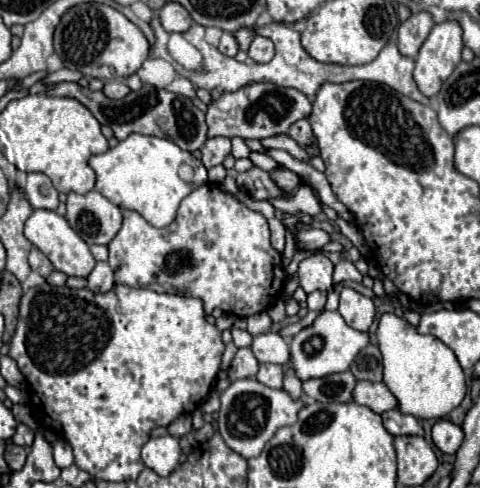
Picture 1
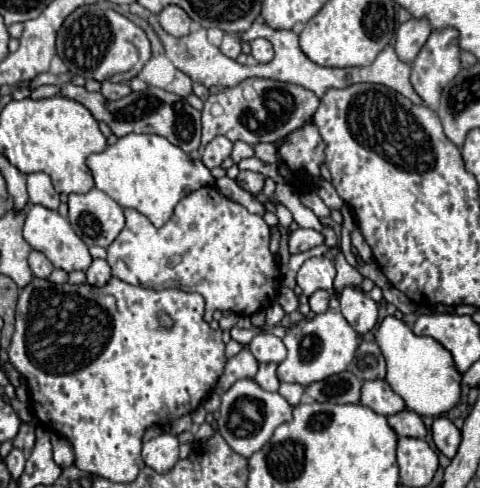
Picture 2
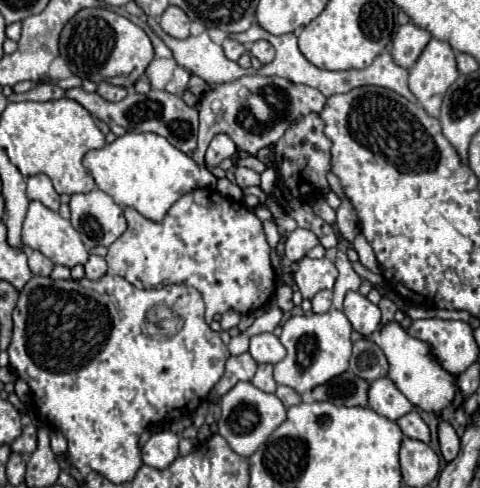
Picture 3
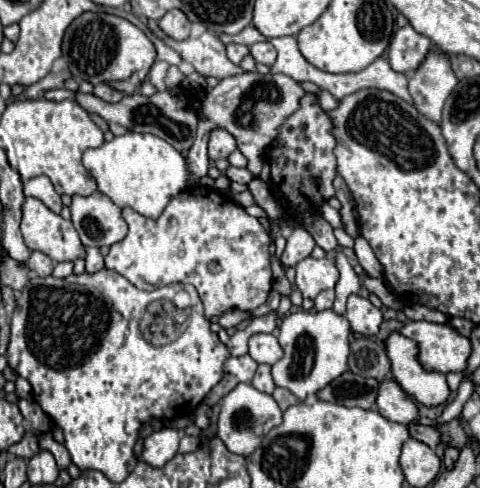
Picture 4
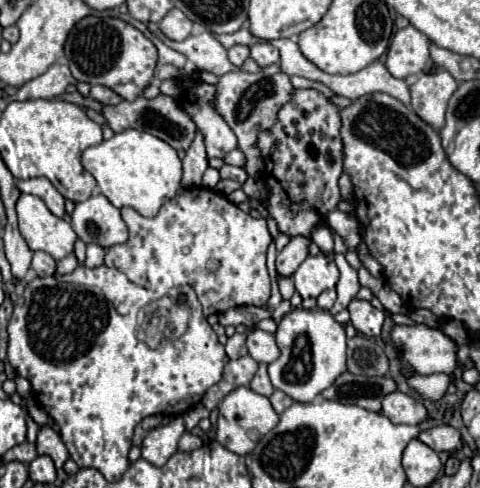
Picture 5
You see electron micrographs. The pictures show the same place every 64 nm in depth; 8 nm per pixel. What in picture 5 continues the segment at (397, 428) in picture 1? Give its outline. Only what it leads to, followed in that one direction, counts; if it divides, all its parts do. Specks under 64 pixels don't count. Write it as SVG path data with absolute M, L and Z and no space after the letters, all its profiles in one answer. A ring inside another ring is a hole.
M442 424L442 426L434 426L430 430L424 430L418 434L418 438L428 444L432 450L444 450L448 454L456 454L458 450L464 448L464 438L460 434L460 430L456 430L450 424Z

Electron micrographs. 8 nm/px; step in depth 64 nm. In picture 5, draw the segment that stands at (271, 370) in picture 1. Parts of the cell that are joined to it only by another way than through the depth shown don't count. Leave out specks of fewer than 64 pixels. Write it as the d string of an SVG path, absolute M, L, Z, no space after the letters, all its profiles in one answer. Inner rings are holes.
M260 364L256 376L254 376L252 382L250 382L250 388L252 388L254 392L262 394L262 396L270 396L270 394L274 392L274 388L272 388L272 384L270 384L270 378L268 378L268 372L266 372L266 364Z

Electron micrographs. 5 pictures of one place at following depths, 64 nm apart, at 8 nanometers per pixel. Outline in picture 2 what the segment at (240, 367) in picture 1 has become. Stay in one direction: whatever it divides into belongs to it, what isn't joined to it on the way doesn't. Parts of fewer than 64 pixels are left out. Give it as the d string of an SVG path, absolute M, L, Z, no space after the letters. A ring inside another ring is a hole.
M244 348L240 354L236 354L234 358L230 358L230 360L226 362L226 368L224 368L224 374L222 374L220 380L218 380L216 392L222 394L222 392L226 392L236 380L254 378L256 372L258 372L258 362L256 362L256 358L250 354L250 350Z

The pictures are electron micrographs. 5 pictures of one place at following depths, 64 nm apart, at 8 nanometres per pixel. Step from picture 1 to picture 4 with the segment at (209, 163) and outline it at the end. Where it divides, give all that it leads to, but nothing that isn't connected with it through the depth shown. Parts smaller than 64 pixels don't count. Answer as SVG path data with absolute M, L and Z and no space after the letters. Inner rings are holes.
M214 128L210 132L210 142L208 142L208 156L210 160L216 158L228 158L230 152L236 150L236 140L232 140L232 134L224 128Z

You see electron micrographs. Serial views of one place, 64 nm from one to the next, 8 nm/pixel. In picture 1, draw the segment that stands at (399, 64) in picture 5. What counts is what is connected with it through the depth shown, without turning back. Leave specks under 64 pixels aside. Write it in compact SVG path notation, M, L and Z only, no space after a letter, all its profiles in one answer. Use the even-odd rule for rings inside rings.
M428 12L412 14L406 22L402 22L398 28L400 54L414 60L416 52L420 50L420 44L424 44L432 26L434 26L434 22L432 22L432 16Z

